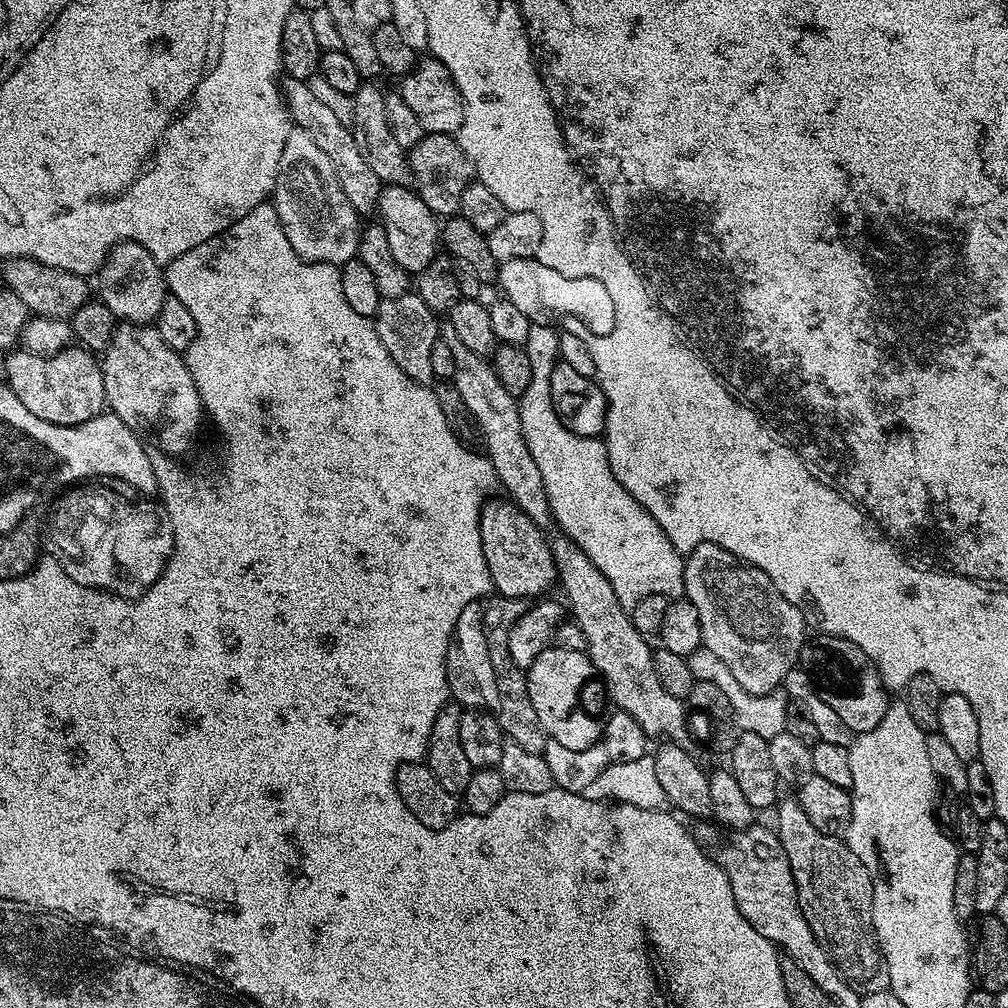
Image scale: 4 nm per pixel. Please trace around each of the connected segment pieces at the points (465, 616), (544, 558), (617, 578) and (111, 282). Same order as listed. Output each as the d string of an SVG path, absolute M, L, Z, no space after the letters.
M481 601L467 603L462 608L462 612L458 614L455 630L452 632L452 640L447 648L447 684L449 695L461 707L474 710L488 709L492 711L493 716L497 717L500 715L500 712L497 710L500 706L500 672L496 672L496 668L512 668L516 663L510 658L508 651L504 653L504 656L500 656L500 652L496 652L496 648L491 643L492 637L489 635L483 620L484 607L485 605Z
M507 498L489 499L480 511L480 541L492 587L501 597L531 601L540 598L551 584L557 583L556 563L545 529L536 524L517 504Z
M544 322L537 323L530 330L526 347L532 377L530 386L518 398L522 434L526 438L526 446L530 446L534 462L538 462L538 470L542 472L552 520L560 523L559 531L574 541L584 551L586 558L590 558L590 562L594 562L594 566L602 570L602 574L606 574L606 578L614 586L614 594L618 594L618 602L622 602L624 608L630 610L635 604L642 602L646 594L662 594L669 598L683 597L685 557L672 545L670 538L666 538L662 526L658 526L658 522L654 522L650 513L614 478L610 470L608 446L603 439L579 436L566 430L554 410L554 402L550 398L550 374L560 354L557 329L552 329L552 326Z
M123 240L109 250L108 257L100 267L98 279L98 298L120 322L151 325L158 310L162 310L162 302L170 295L165 269L157 263L148 248L133 240Z

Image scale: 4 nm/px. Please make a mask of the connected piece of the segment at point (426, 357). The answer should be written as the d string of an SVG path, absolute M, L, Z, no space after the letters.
M409 290L396 298L381 299L374 317L376 333L386 346L386 354L402 366L404 375L414 378L419 384L431 385L434 377L430 370L430 350L434 350L434 342L440 334L437 313L431 312L415 291Z

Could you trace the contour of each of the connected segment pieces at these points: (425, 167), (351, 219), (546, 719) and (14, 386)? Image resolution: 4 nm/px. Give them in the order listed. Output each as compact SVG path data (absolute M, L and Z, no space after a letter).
M429 132L410 149L407 157L411 168L411 183L422 202L426 202L426 206L430 206L430 210L438 218L457 215L462 202L462 190L466 190L466 186L474 180L472 162L460 149L459 139L452 134Z
M293 127L283 147L272 205L291 248L304 261L339 266L357 259L361 234L359 213L342 190L330 158L300 128Z
M549 646L542 650L542 654L538 654L538 658L534 658L526 675L530 702L534 702L534 714L538 714L538 722L542 722L542 730L549 740L578 751L601 743L601 721L596 721L590 713L584 712L580 705L580 691L583 690L584 683L594 676L592 660L587 652Z
M69 346L52 356L40 356L25 350L12 350L4 360L4 376L7 387L11 388L18 402L30 410L30 414L42 418L42 422L54 422L58 426L74 426L99 416L105 411L104 369L101 361L83 346Z

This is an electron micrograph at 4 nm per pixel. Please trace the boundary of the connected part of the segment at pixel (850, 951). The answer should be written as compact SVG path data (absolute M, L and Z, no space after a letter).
M781 799L775 805L774 831L782 842L794 874L800 908L806 914L811 932L827 949L832 961L849 985L862 994L888 988L888 967L876 940L873 926L873 882L847 841L820 832L806 818L799 799Z

